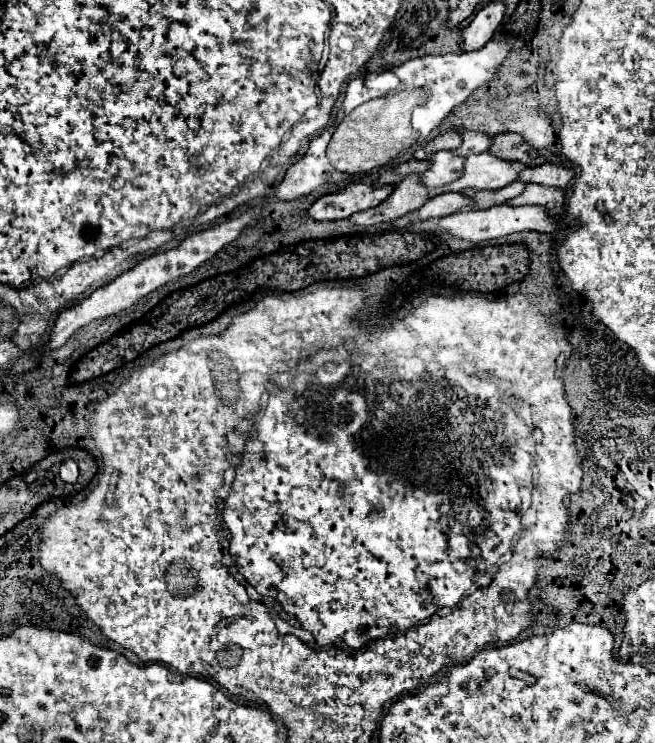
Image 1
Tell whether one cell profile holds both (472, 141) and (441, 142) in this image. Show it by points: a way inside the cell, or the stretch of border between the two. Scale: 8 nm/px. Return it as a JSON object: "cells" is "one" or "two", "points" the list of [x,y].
{"cells":"two","points":[[455,151],[461,145],[462,133]]}

